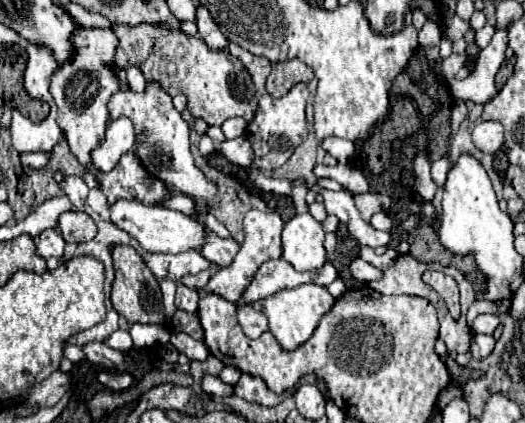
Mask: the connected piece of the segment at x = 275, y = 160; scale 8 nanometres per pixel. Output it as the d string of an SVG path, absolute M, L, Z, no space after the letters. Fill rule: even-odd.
M229 44L229 52L235 54L243 66L249 70L255 88L257 88L257 100L259 100L259 108L255 112L255 118L249 122L247 126L247 138L255 150L255 166L259 170L275 170L279 166L283 166L289 156L293 154L293 150L307 138L307 122L305 122L305 104L309 98L309 90L307 84L303 84L303 96L285 96L285 98L271 98L265 92L265 76L269 74L269 60L263 56L255 56L243 48L239 48L237 44Z

